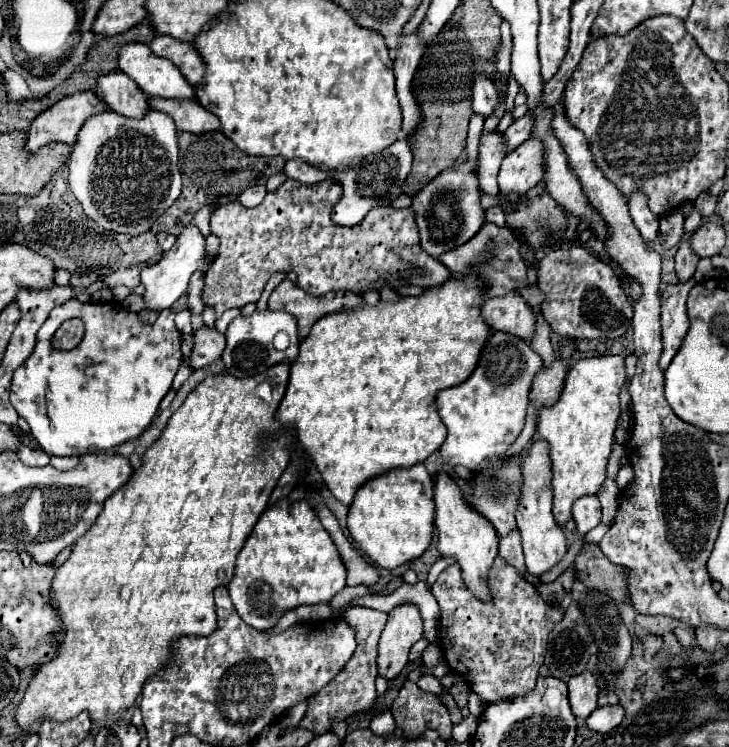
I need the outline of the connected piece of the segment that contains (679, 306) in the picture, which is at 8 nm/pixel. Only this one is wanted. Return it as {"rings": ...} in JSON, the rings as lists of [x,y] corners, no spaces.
{"rings":[[[689,279],[687,283],[665,285],[661,291],[661,339],[663,339],[663,355],[659,357],[661,371],[669,367],[689,329],[685,301],[693,285],[695,281]]]}

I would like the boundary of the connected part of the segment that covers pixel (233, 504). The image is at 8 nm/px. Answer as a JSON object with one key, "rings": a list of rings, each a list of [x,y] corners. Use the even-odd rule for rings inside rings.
{"rings":[[[279,363],[271,369],[267,369],[265,373],[257,375],[257,377],[247,377],[247,379],[237,379],[237,377],[231,377],[231,375],[207,377],[203,383],[199,383],[191,391],[191,395],[185,399],[185,403],[173,413],[173,417],[169,419],[163,435],[159,437],[157,443],[151,445],[149,453],[145,455],[145,463],[129,479],[131,483],[121,487],[121,491],[117,491],[115,495],[111,495],[105,501],[105,507],[103,507],[97,523],[83,537],[77,539],[77,543],[73,545],[71,557],[57,569],[57,573],[53,577],[49,603],[51,603],[53,611],[59,615],[63,639],[57,641],[57,637],[51,635],[51,641],[55,645],[57,655],[49,663],[43,663],[35,669],[35,673],[29,679],[29,687],[25,689],[25,695],[15,709],[15,721],[23,731],[27,731],[33,721],[43,721],[43,719],[67,721],[67,719],[73,719],[75,715],[79,715],[81,711],[87,711],[93,721],[103,723],[103,725],[119,719],[119,715],[123,711],[127,711],[129,707],[135,705],[139,691],[143,691],[143,683],[147,681],[147,675],[151,675],[151,671],[159,671],[159,667],[163,667],[163,663],[167,663],[167,659],[171,659],[171,651],[173,651],[171,645],[175,643],[175,639],[181,639],[183,635],[207,637],[215,631],[217,615],[215,615],[215,605],[213,605],[213,589],[219,587],[219,585],[227,585],[233,579],[237,555],[239,555],[243,543],[247,541],[249,533],[253,531],[257,519],[267,509],[269,493],[273,491],[277,479],[281,477],[281,473],[285,471],[285,467],[291,461],[291,453],[285,447],[293,445],[295,439],[273,417],[281,399],[283,399],[283,393],[285,393],[285,387],[287,387],[287,375],[289,375],[289,365]],[[261,381],[269,381],[269,385],[273,389],[273,399],[269,403],[255,395],[255,387]],[[259,435],[267,435],[271,439],[263,449],[259,449],[259,445],[257,445]]]}

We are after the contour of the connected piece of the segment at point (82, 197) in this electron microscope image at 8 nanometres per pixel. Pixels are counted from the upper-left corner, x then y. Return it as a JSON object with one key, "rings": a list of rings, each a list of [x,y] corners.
{"rings":[[[113,111],[89,117],[79,131],[77,143],[73,145],[73,153],[69,159],[69,179],[69,187],[75,199],[81,203],[83,213],[107,231],[127,235],[141,235],[149,231],[157,217],[161,217],[165,209],[171,207],[181,195],[179,135],[175,129],[175,121],[161,111],[149,111],[149,115],[143,119],[129,119]]]}

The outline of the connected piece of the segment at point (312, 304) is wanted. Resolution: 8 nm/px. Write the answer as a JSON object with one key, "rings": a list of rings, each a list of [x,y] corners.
{"rings":[[[281,281],[275,291],[269,297],[269,309],[271,311],[287,311],[295,315],[299,325],[299,339],[307,337],[313,323],[329,313],[349,311],[363,307],[363,297],[351,293],[351,291],[335,291],[321,297],[307,295],[299,287],[295,287],[291,281]]]}

